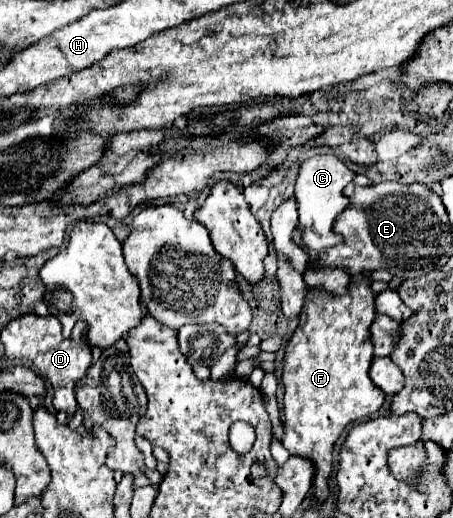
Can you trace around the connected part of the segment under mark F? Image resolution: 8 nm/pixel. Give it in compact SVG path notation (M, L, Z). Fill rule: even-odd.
M368 275L364 277L352 277L348 285L346 295L334 295L328 293L322 287L312 287L306 295L304 309L300 313L300 323L296 331L290 337L290 343L284 349L284 373L282 381L286 387L284 393L284 413L286 413L286 425L284 425L284 439L282 445L292 455L304 455L314 461L316 477L314 477L314 495L322 501L328 495L326 477L332 471L334 463L334 443L338 441L340 433L354 421L370 417L370 413L378 413L378 409L384 403L384 393L372 383L368 371L374 357L374 347L370 339L370 325L376 319L376 307L374 307L374 293L370 289L372 279Z

